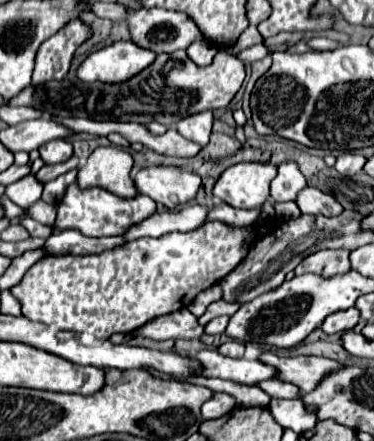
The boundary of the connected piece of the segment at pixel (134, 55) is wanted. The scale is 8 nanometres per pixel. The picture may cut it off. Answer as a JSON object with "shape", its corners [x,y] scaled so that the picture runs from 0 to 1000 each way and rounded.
{"shape":[[[350,91],[302,95],[238,122],[206,154],[206,177],[222,186],[334,186],[417,132],[404,113],[361,104]]]}

